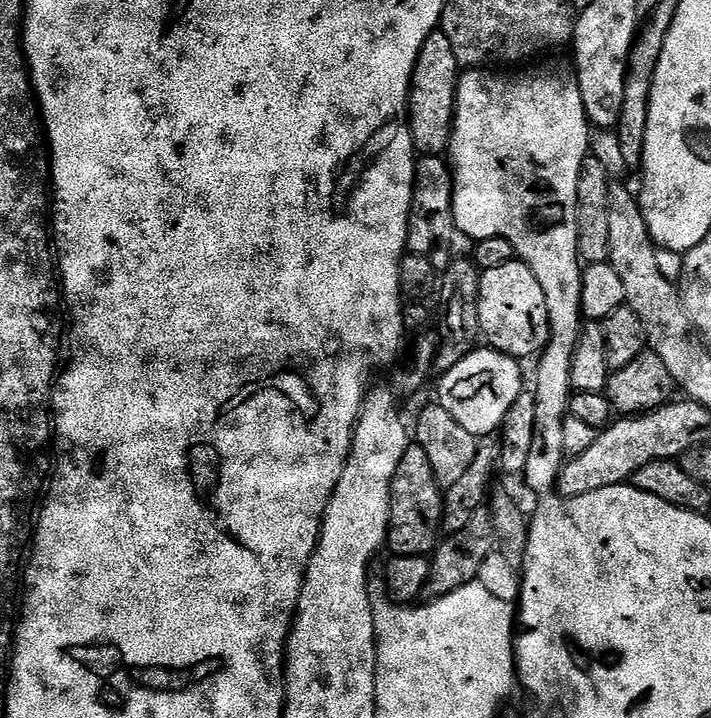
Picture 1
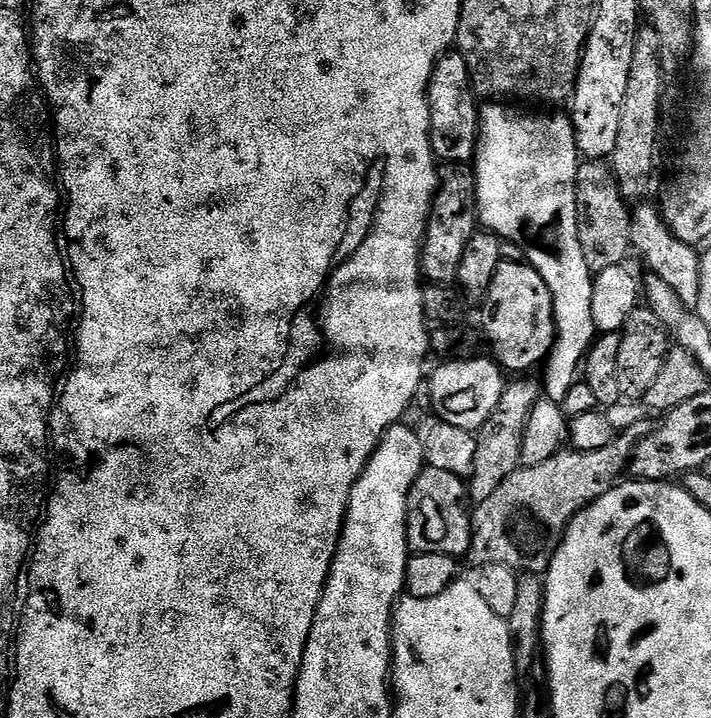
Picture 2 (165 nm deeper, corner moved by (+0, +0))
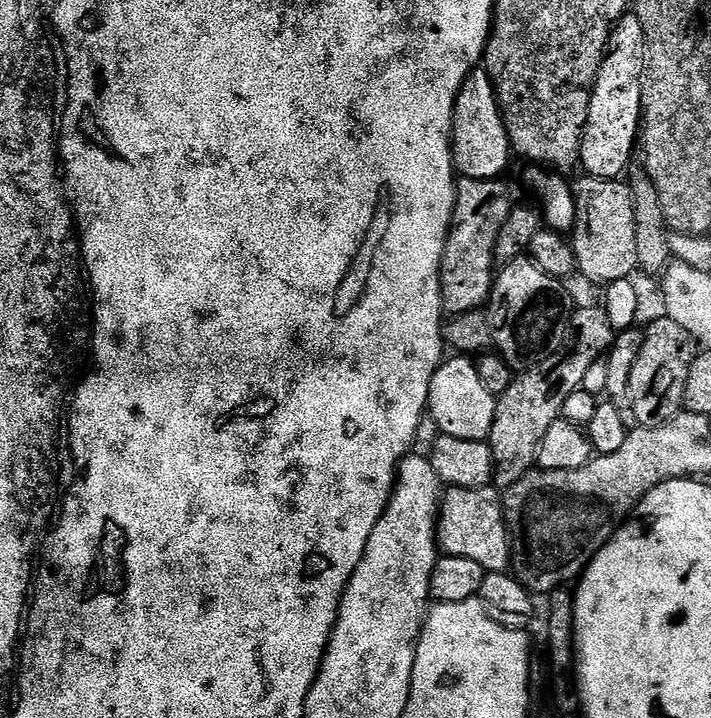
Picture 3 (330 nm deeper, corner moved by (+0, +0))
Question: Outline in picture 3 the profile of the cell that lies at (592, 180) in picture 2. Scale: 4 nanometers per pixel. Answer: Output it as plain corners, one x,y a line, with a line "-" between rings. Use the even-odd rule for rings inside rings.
587,174
581,177
574,184
576,224
570,230
579,275
599,286
627,280
628,275
638,268
634,202
629,185
623,179
607,180

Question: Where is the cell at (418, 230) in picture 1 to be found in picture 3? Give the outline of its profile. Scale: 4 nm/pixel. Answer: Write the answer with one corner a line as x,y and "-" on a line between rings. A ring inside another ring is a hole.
457,179
452,227
440,263
440,306
449,317
483,309
492,295
498,230
502,230
502,222
514,207
512,192
504,183
503,179

